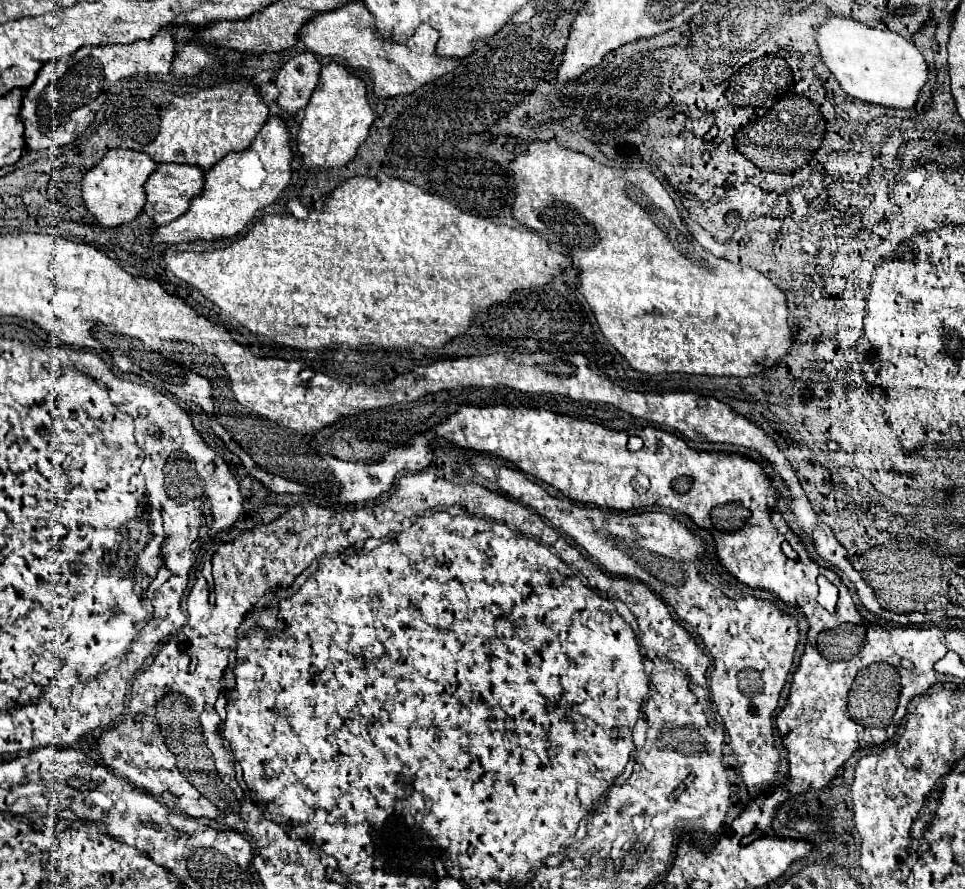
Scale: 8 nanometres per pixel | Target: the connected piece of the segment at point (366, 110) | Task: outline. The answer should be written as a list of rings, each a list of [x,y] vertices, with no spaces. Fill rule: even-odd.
[[[335,61],[327,63],[321,69],[319,83],[305,107],[305,119],[301,121],[299,153],[303,155],[303,165],[307,169],[345,165],[355,157],[357,147],[367,139],[373,121],[375,115],[367,103],[365,81]]]

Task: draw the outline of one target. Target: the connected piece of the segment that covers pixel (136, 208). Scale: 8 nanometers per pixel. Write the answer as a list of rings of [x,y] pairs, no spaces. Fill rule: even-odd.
[[[109,149],[105,157],[85,173],[83,177],[83,201],[87,211],[95,217],[95,221],[103,227],[117,227],[121,223],[133,221],[145,205],[143,185],[147,183],[149,175],[157,169],[157,163],[143,155],[141,151],[129,149]]]

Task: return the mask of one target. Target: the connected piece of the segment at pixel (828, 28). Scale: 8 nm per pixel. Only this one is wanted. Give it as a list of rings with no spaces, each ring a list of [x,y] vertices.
[[[827,15],[827,23],[815,31],[815,43],[825,67],[851,97],[885,107],[913,107],[919,89],[927,81],[927,63],[919,49],[905,37],[879,25],[867,25],[845,15]]]

